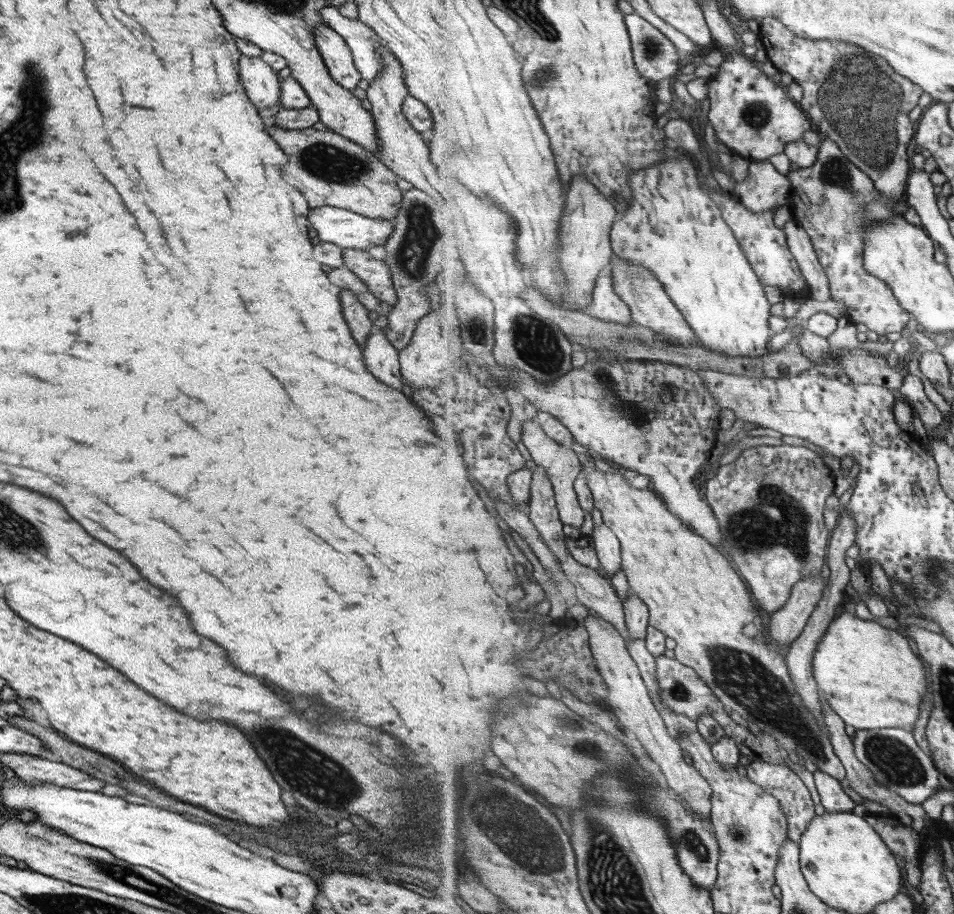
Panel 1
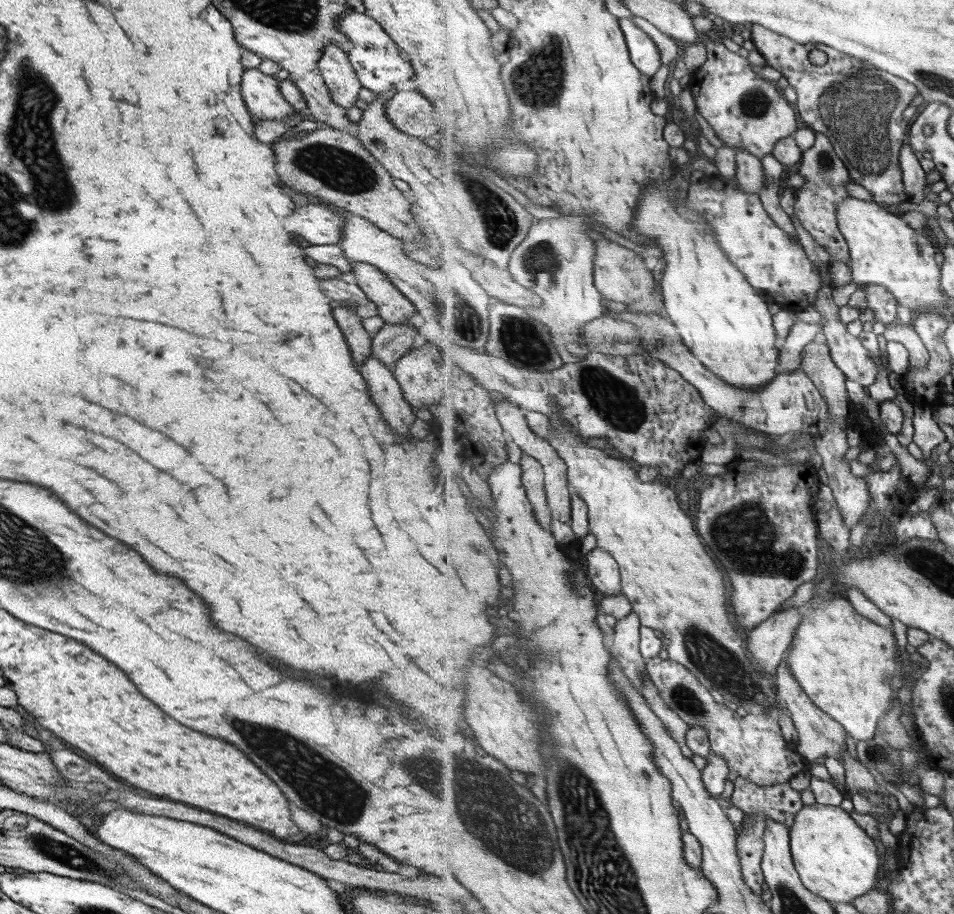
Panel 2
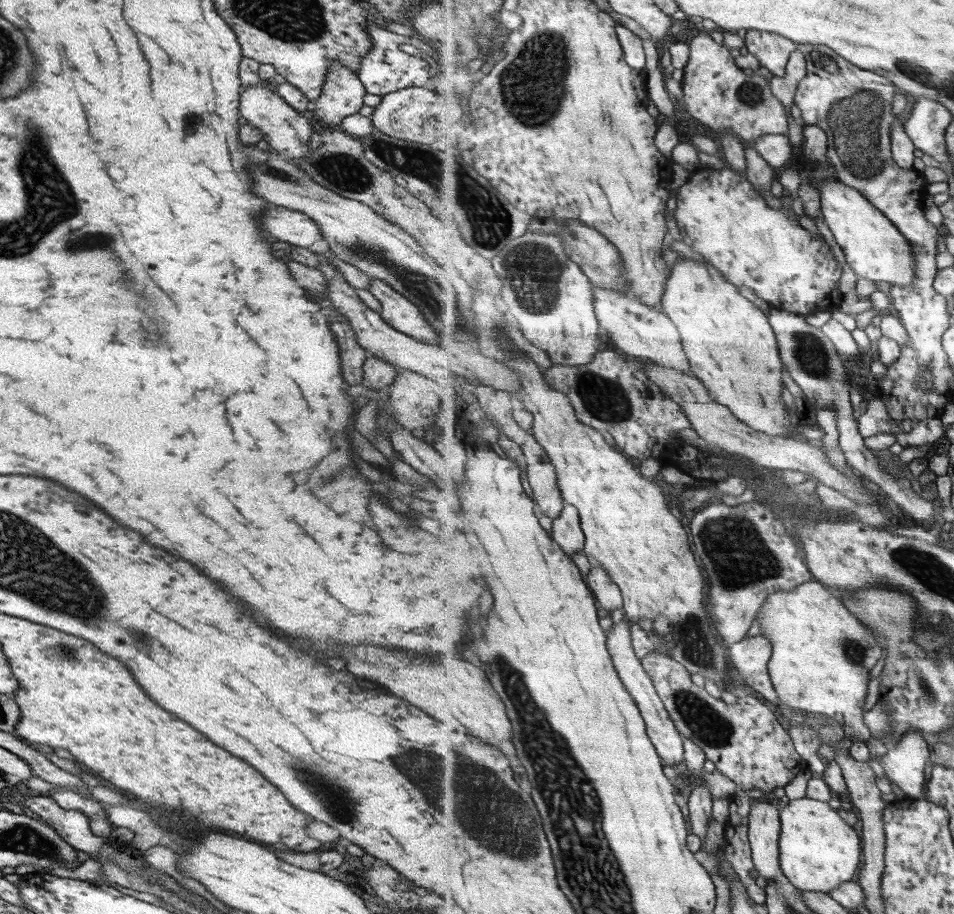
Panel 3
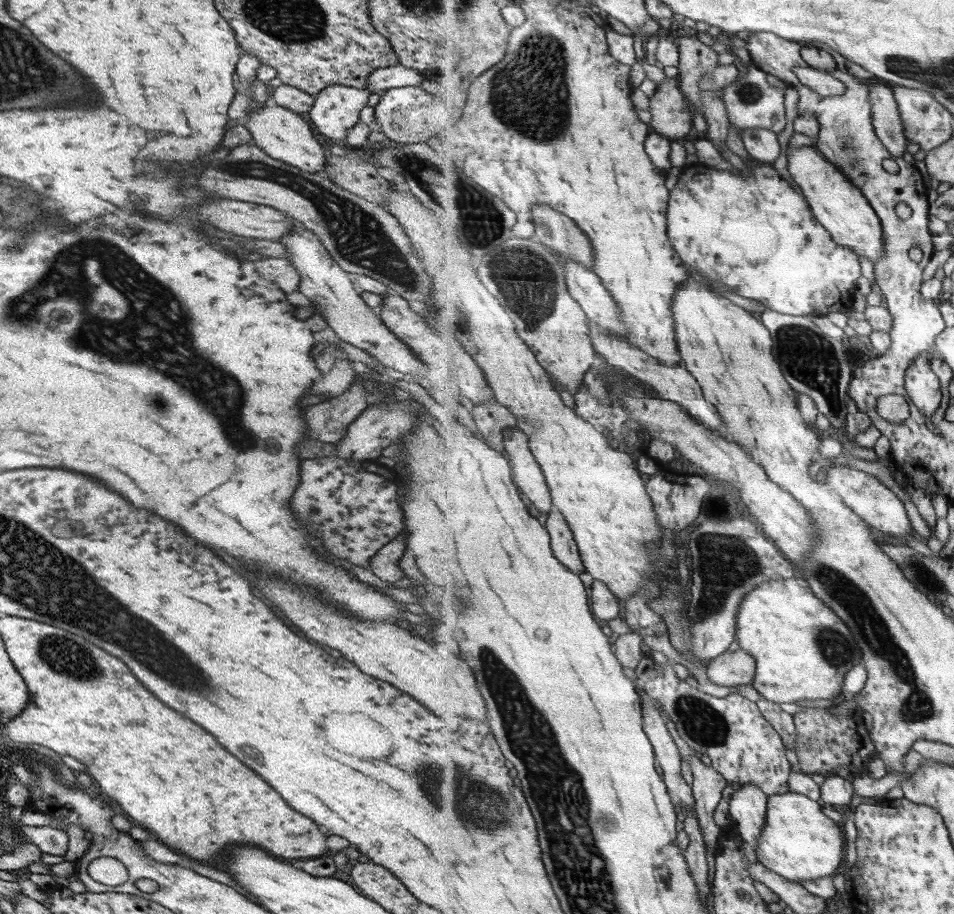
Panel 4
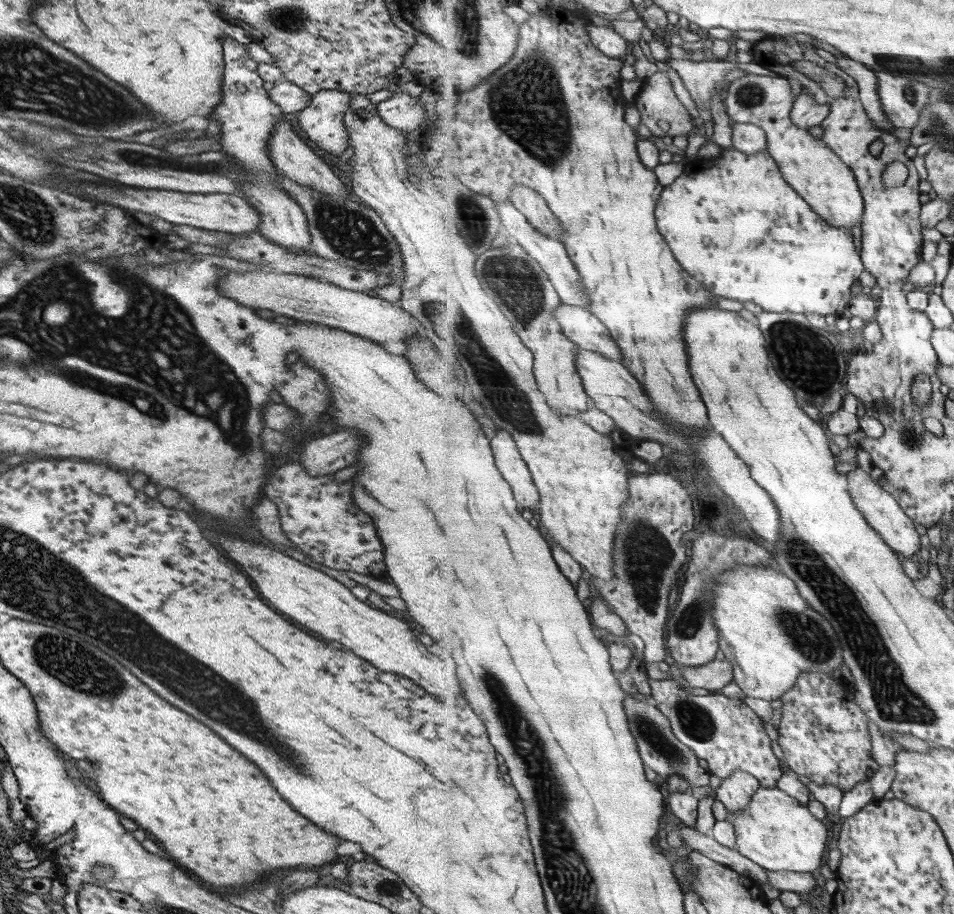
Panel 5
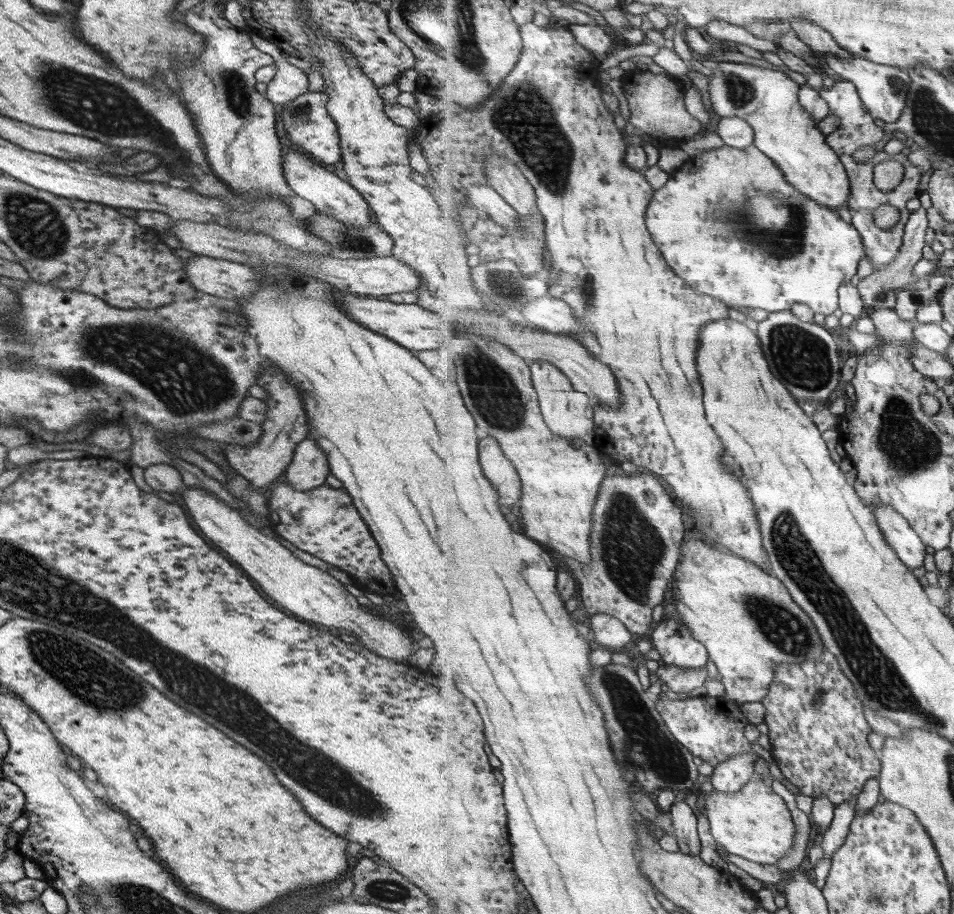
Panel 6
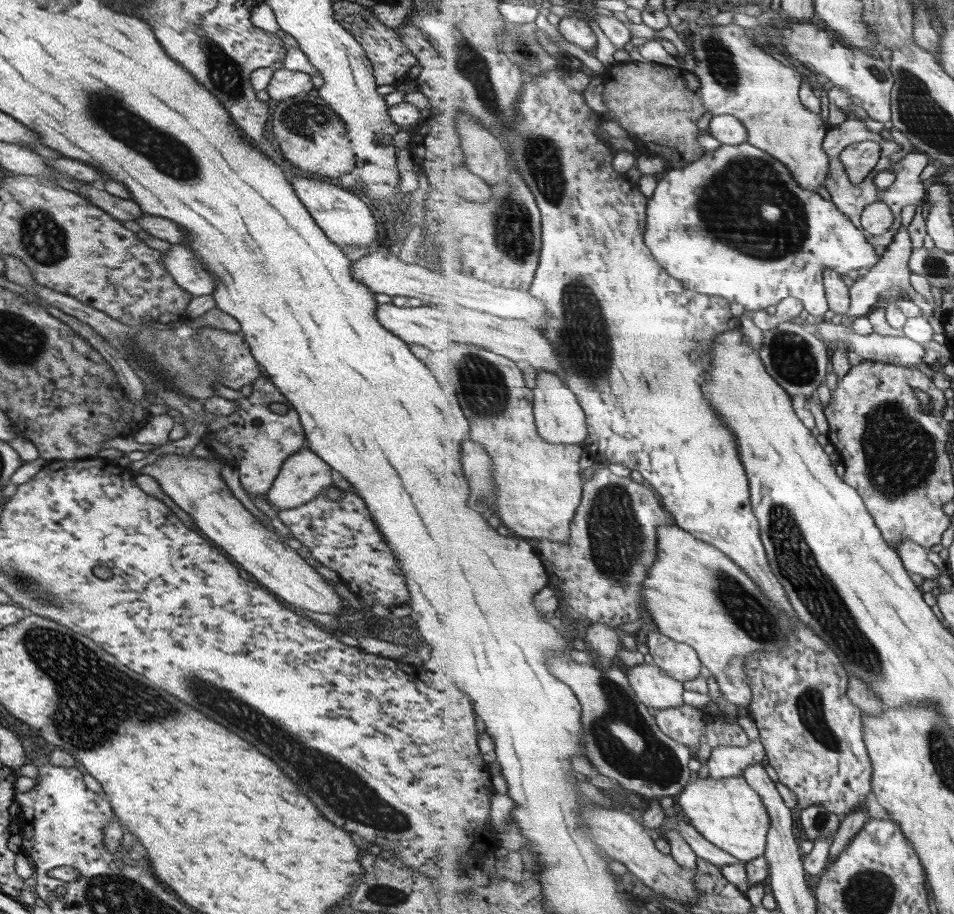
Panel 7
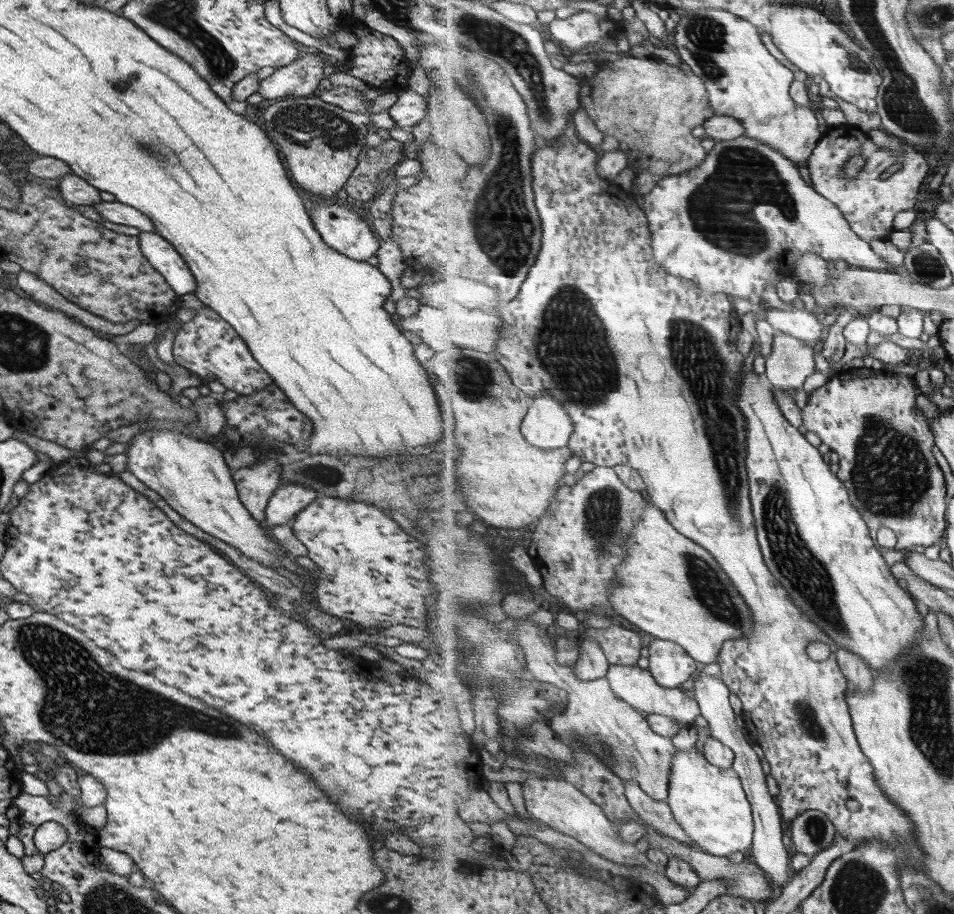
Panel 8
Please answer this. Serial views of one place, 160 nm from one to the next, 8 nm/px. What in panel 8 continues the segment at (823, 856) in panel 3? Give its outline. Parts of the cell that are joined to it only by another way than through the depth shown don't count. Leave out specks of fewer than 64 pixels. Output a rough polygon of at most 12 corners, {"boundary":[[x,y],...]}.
{"boundary":[[678,750],[666,801],[701,850],[747,854],[754,812],[734,767]]}

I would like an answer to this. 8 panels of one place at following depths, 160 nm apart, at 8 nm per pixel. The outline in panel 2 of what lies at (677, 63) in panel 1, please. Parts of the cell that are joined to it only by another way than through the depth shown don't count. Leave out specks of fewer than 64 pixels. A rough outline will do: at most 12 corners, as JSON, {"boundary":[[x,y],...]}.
{"boundary":[[620,18],[634,66],[647,77],[661,68],[653,38]]}

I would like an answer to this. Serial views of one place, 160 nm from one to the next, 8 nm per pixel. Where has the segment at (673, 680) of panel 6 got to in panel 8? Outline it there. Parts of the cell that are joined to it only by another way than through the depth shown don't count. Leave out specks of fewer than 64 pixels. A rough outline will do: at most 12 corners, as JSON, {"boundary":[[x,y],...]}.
{"boundary":[[610,665],[615,694],[681,726],[702,716],[697,699],[664,688],[649,669]]}

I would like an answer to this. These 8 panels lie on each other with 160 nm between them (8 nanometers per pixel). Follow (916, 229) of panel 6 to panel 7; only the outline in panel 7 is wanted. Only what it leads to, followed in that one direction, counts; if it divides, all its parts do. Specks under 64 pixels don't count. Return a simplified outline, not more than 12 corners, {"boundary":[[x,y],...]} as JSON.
{"boundary":[[902,226],[881,260],[850,287],[846,315],[867,316],[898,286],[923,317],[933,306],[911,286],[914,247]]}

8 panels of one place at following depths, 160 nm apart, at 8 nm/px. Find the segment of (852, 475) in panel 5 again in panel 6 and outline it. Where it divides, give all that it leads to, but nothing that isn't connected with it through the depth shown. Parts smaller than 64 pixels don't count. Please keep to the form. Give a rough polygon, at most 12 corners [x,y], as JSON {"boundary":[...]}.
{"boundary":[[891,505],[873,506],[885,539],[911,570],[927,546]]}

